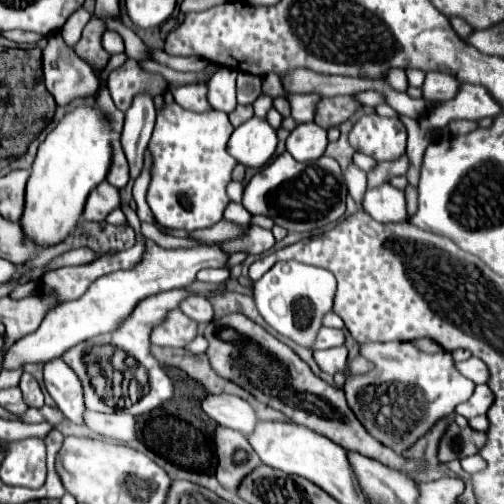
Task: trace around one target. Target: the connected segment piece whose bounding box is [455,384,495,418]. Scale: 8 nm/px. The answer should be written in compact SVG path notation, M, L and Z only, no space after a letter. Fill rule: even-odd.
M487 384L475 386L473 396L467 402L459 404L455 408L455 412L461 414L461 416L465 416L465 418L473 418L477 414L485 414L489 410L489 406L493 404L493 400L495 400L495 396L493 396L493 392L491 392L491 388Z

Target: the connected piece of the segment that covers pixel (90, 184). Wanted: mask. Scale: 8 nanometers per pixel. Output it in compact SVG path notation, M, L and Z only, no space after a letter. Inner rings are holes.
M97 104L73 108L47 134L33 162L25 190L25 214L21 218L21 226L25 226L33 242L41 242L41 246L47 248L65 240L73 232L73 226L77 226L83 214L89 192L105 182L109 174L113 162L113 140L117 138L109 114Z

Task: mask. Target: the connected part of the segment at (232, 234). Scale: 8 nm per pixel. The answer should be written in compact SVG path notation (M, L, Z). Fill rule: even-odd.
M225 220L217 222L213 228L205 228L205 230L197 230L191 234L191 238L195 240L201 240L201 242L223 242L223 240L231 240L231 238L237 238L243 234L243 228L241 226L235 226L235 224L229 224Z

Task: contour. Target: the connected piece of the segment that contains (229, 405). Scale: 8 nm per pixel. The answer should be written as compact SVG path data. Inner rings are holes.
M209 394L201 408L209 418L213 418L219 426L237 430L241 434L253 434L255 426L259 424L259 416L253 410L253 406L231 394Z

